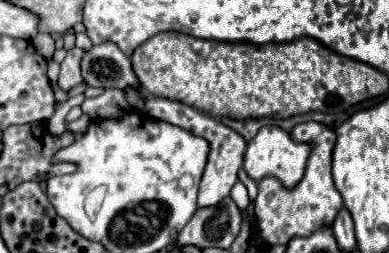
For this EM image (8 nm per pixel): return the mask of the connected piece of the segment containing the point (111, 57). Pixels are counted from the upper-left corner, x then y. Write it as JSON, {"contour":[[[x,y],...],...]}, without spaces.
{"contour":[[[110,40],[92,46],[90,50],[84,52],[82,56],[82,78],[86,86],[94,86],[94,88],[134,88],[140,92],[140,96],[146,100],[146,94],[142,92],[138,78],[132,70],[130,58]]]}

